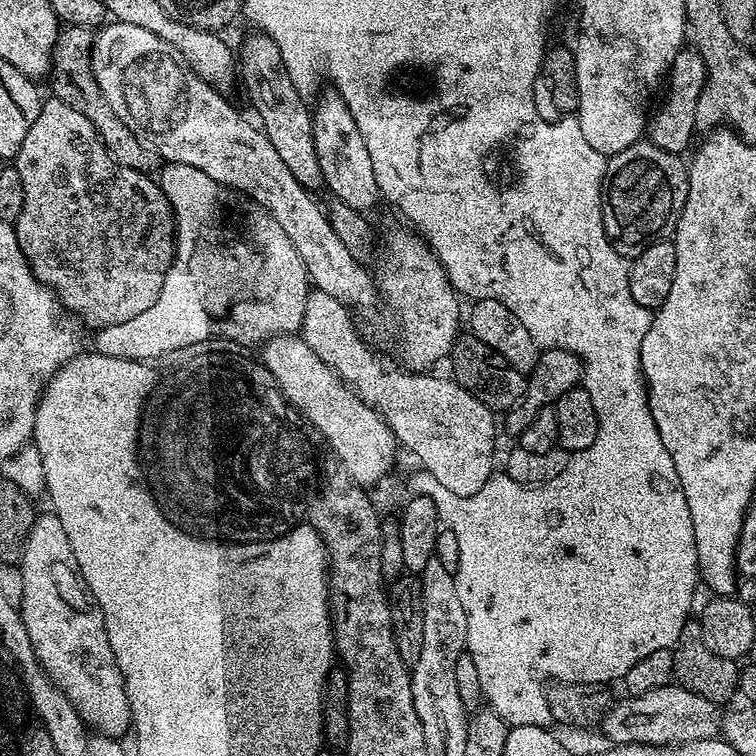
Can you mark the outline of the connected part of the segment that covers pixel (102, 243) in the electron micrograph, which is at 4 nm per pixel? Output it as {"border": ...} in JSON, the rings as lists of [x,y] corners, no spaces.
{"border":[[[48,98],[40,105],[38,118],[34,118],[34,126],[26,133],[26,139],[22,142],[22,150],[18,150],[14,166],[18,170],[18,178],[22,178],[22,214],[18,214],[16,223],[16,237],[18,246],[38,282],[42,282],[52,292],[55,292],[57,300],[77,321],[86,323],[92,330],[118,326],[122,322],[130,322],[130,318],[138,318],[142,310],[150,310],[154,302],[158,302],[158,294],[162,294],[162,282],[166,282],[166,274],[172,265],[172,258],[176,250],[176,222],[173,217],[171,202],[163,188],[149,173],[140,172],[137,168],[127,168],[118,163],[107,146],[100,132],[92,124],[86,114],[78,114],[74,106],[66,106],[66,102],[55,98]]]}

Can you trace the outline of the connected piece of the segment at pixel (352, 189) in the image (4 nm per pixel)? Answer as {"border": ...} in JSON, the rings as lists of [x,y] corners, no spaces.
{"border":[[[335,90],[326,92],[315,101],[317,104],[312,108],[314,146],[318,150],[318,162],[322,166],[324,183],[327,191],[332,191],[331,195],[335,199],[346,202],[350,210],[371,213],[371,208],[376,203],[381,203],[382,197],[378,182],[374,178],[370,150],[366,150],[366,142],[340,93]]]}

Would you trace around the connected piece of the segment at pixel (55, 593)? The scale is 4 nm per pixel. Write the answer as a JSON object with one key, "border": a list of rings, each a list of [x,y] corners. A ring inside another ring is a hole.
{"border":[[[55,514],[37,515],[32,521],[32,528],[24,540],[24,550],[18,561],[20,568],[20,600],[18,611],[24,620],[26,630],[30,634],[30,642],[34,646],[40,666],[59,688],[70,698],[70,702],[84,719],[85,725],[92,724],[102,736],[123,737],[124,731],[132,728],[132,711],[126,698],[124,679],[118,670],[118,662],[114,658],[114,650],[110,650],[110,642],[106,638],[104,619],[92,591],[80,573],[78,562],[74,558],[74,550],[70,550],[70,538],[66,538],[66,530],[62,530],[62,522],[58,522]]]}

